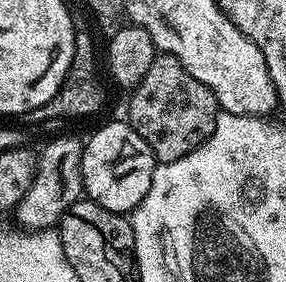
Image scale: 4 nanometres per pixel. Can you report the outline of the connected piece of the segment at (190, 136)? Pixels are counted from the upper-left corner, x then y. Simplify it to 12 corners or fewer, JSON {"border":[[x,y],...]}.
{"border":[[174,56],[129,93],[131,128],[158,164],[212,133],[220,111]]}

